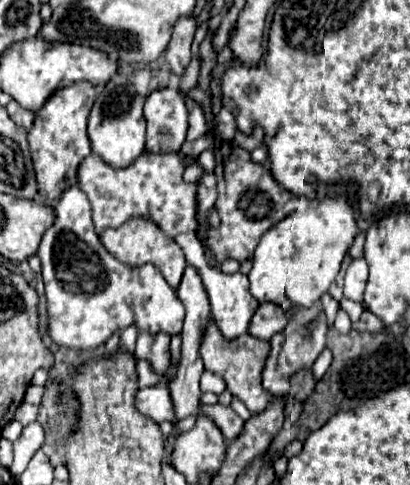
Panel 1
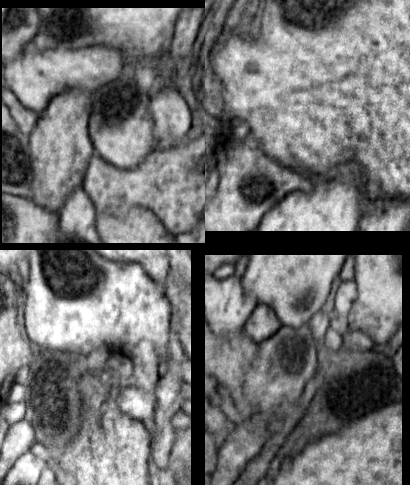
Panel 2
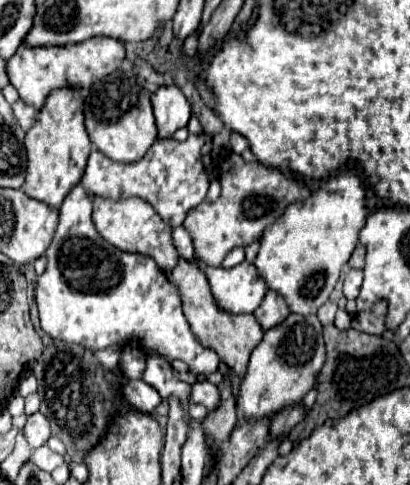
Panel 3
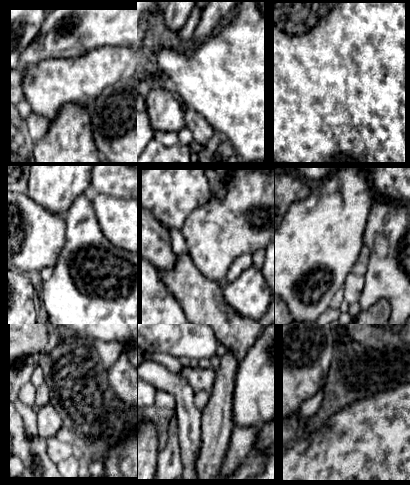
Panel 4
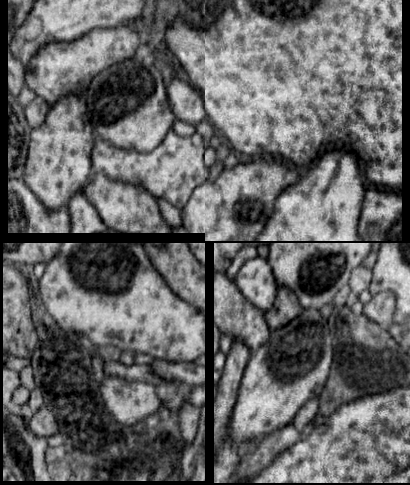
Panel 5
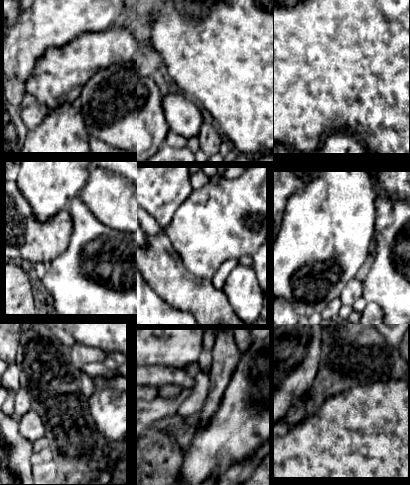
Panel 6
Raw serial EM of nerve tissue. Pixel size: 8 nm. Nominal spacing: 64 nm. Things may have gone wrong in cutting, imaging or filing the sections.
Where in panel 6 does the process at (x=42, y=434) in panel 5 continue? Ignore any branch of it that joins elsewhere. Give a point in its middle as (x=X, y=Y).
(x=31, y=427)

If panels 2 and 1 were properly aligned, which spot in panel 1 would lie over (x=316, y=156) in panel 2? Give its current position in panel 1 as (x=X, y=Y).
(x=317, y=159)

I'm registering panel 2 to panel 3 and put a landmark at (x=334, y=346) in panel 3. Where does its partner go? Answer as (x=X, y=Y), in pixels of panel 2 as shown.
(x=325, y=358)

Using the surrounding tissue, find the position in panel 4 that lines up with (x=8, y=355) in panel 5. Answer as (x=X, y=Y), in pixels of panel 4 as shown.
(x=15, y=351)

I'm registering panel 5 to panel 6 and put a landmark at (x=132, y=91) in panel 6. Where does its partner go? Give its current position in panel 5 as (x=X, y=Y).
(x=136, y=91)

